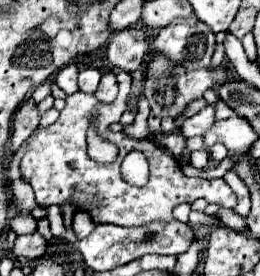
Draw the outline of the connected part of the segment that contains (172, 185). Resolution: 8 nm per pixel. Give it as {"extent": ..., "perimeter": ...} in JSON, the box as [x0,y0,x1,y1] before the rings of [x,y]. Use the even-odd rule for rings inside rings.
{"extent":[20,74,236,226],"perimeter":[[[118,74],[120,92],[114,102],[102,104],[94,98],[94,94],[86,94],[82,90],[66,96],[66,106],[60,112],[60,118],[38,132],[38,136],[30,142],[28,152],[22,156],[20,174],[34,188],[38,206],[62,204],[66,200],[76,206],[84,206],[84,210],[92,212],[94,222],[108,222],[116,226],[144,226],[150,222],[172,222],[172,210],[180,202],[194,202],[196,198],[206,198],[210,204],[220,204],[222,208],[236,206],[236,194],[226,184],[224,178],[188,178],[182,174],[180,164],[174,158],[168,158],[154,142],[150,140],[130,140],[122,132],[108,132],[110,124],[120,120],[120,114],[126,108],[126,96],[130,92],[130,74]],[[86,118],[88,124],[98,128],[98,134],[118,146],[118,158],[112,164],[94,162],[86,154]],[[76,134],[76,136],[74,136]],[[130,150],[140,150],[148,158],[150,164],[150,180],[144,188],[130,186],[120,176],[120,162]],[[80,190],[80,192],[76,192]]]}

